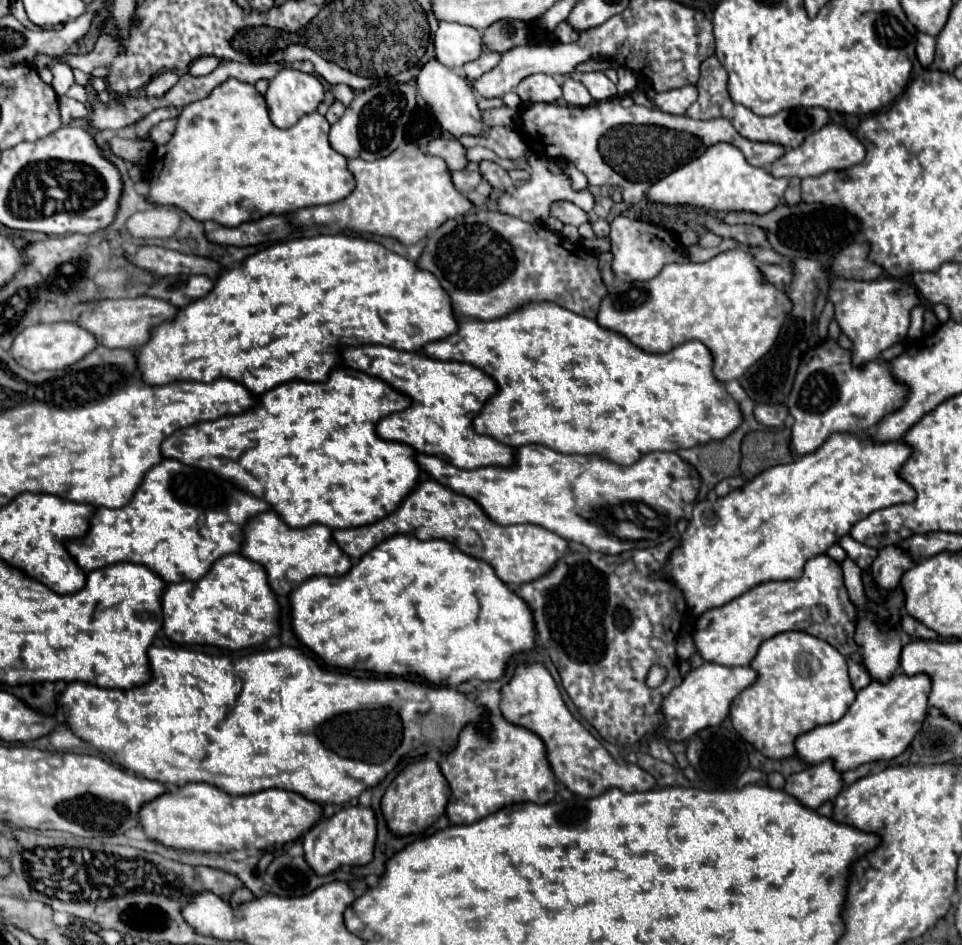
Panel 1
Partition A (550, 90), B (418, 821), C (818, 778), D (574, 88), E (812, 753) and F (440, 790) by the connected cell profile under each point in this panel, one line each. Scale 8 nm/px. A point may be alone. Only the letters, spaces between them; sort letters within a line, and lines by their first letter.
A
B F
C
D
E

